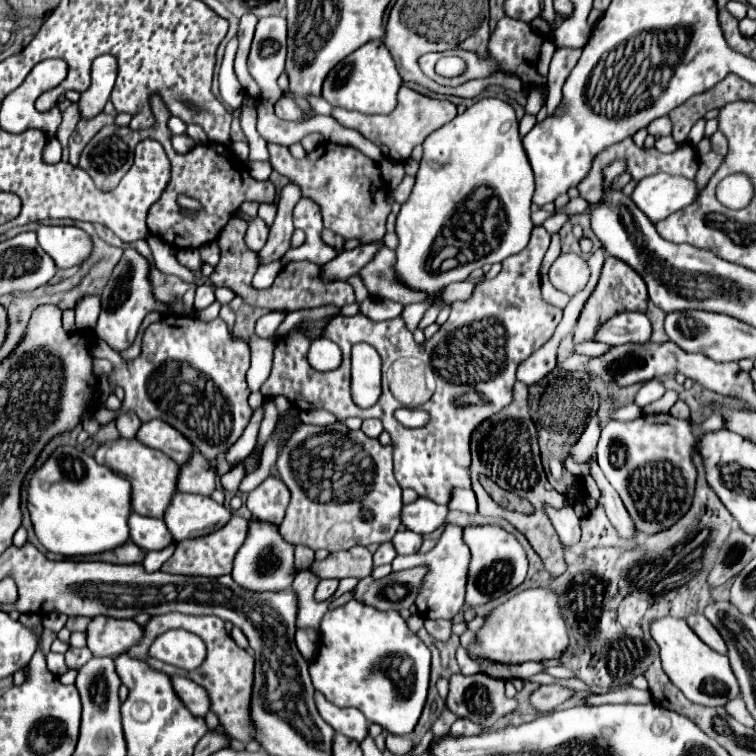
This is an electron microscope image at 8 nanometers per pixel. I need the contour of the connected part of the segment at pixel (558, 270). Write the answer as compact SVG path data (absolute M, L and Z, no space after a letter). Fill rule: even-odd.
M566 252L554 260L548 278L558 290L566 292L568 296L574 296L576 292L584 290L584 286L588 284L590 268L582 256L574 252Z

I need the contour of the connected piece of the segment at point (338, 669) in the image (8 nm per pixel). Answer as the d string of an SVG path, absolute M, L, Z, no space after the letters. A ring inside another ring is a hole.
M350 600L344 606L324 614L320 624L320 650L318 656L310 662L310 678L314 688L324 692L332 704L340 708L358 708L368 722L376 722L392 734L408 734L414 730L426 702L430 680L430 650L418 636L412 636L400 612L380 612L378 608L360 604L360 600Z

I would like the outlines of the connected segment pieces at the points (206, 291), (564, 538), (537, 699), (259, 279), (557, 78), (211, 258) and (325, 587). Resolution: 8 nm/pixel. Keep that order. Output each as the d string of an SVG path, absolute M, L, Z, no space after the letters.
M202 284L196 288L196 300L194 300L194 308L196 310L202 310L202 308L208 308L212 302L214 302L214 288L208 286L208 284Z
M564 506L560 510L548 510L548 516L552 524L556 526L556 532L560 536L560 542L564 546L574 546L580 542L580 518L576 516L574 508Z
M548 684L548 686L540 686L536 692L530 694L530 704L538 712L550 712L550 710L562 706L572 696L574 696L572 690L562 688L558 684Z
M274 260L274 262L268 262L268 264L262 264L254 276L254 288L268 288L276 274L282 270L284 262L282 260Z
M558 48L554 52L554 58L550 62L550 72L548 72L548 96L546 96L546 106L548 106L548 116L556 110L556 106L562 100L562 84L572 72L580 58L580 50L570 50L570 48Z
M212 240L212 242L204 244L204 246L200 246L198 250L200 250L200 256L202 256L202 260L204 260L206 264L210 264L210 266L216 266L216 264L218 264L218 260L220 260L218 240Z
M322 579L320 580L320 584L318 584L318 588L316 588L316 598L318 600L326 600L326 598L330 598L334 592L336 592L336 588L338 588L339 580L336 579Z

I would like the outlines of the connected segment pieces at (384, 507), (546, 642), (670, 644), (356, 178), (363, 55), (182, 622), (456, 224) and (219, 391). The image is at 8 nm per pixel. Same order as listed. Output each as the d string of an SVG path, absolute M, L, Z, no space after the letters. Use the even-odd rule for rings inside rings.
M342 422L328 426L300 424L288 444L284 444L280 450L276 470L280 480L292 492L290 506L280 524L280 534L292 544L304 544L314 552L320 548L328 552L340 552L352 546L388 542L402 524L400 512L404 504L402 488L396 484L392 474L392 444L382 446L378 440L364 436L362 430L354 432Z
M530 588L502 606L498 606L488 618L482 630L478 632L478 644L468 650L470 656L488 656L496 662L520 664L526 660L544 660L558 658L568 646L566 626L558 608L556 594L548 588Z
M658 618L650 624L652 638L660 646L660 660L664 666L664 672L672 680L672 684L692 702L702 706L726 706L730 700L740 696L738 680L728 664L728 656L712 652L694 632L688 628L688 624L680 618Z
M322 142L304 160L292 158L288 146L268 144L268 150L272 168L296 182L302 188L302 196L308 196L320 204L324 228L330 228L346 240L360 238L364 244L380 240L386 234L386 218L390 214L390 206L386 204L388 184L384 184L378 164L366 158L360 150Z
M372 40L360 46L356 52L346 56L340 64L336 64L324 80L322 96L338 108L358 110L364 114L388 114L396 108L396 96L402 86L400 72L384 46L382 40Z
M166 614L166 616L152 616L150 622L144 626L144 638L138 646L128 650L128 656L132 658L140 658L144 662L148 662L154 670L160 670L168 676L178 674L178 676L186 676L190 680L194 680L196 684L204 686L210 694L212 700L212 712L220 718L220 724L226 728L226 732L232 738L238 738L242 742L252 742L252 716L250 716L250 702L252 702L252 680L254 680L254 656L250 656L246 650L242 650L232 638L230 634L224 630L224 622L220 618L214 616L184 616L184 614ZM172 628L184 628L190 630L194 634L198 634L208 648L208 656L204 660L204 664L198 670L180 670L180 668L172 668L170 664L164 664L160 660L154 660L148 654L150 644L156 640L158 636L164 634Z
M480 98L454 120L432 132L432 136L428 136L424 142L424 156L420 160L414 190L396 218L396 234L400 238L400 244L396 248L396 272L400 280L404 280L412 288L432 294L434 290L444 288L450 282L466 280L474 268L502 262L504 258L518 254L530 240L532 196L534 172L528 164L528 156L524 154L514 108L500 98ZM480 184L488 184L488 188L492 188L494 204L470 202Z
M168 314L162 320L146 328L142 354L134 360L124 360L104 340L96 340L92 357L108 358L114 364L108 382L112 388L120 386L126 398L120 410L98 410L94 418L100 424L110 424L124 412L136 412L142 422L160 418L180 430L208 460L214 460L240 438L252 416L244 378L250 368L250 346L234 336L222 318L202 322L196 316Z

